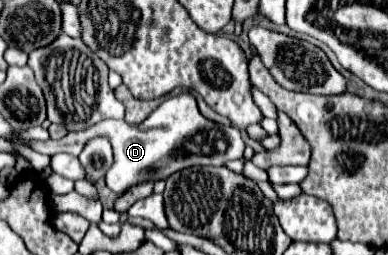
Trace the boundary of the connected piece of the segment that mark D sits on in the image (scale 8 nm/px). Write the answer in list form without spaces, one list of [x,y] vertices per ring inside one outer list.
[[[182,93],[178,97],[166,99],[144,123],[128,125],[126,121],[104,119],[84,131],[72,131],[66,137],[54,141],[32,143],[32,149],[44,155],[56,153],[70,153],[80,155],[86,141],[92,137],[106,137],[110,139],[114,151],[114,165],[106,175],[106,185],[116,193],[124,195],[130,187],[146,183],[146,181],[160,181],[168,179],[172,173],[182,171],[194,165],[222,165],[232,159],[240,159],[244,153],[244,139],[236,127],[224,127],[210,119],[206,119],[194,101],[192,95]]]

